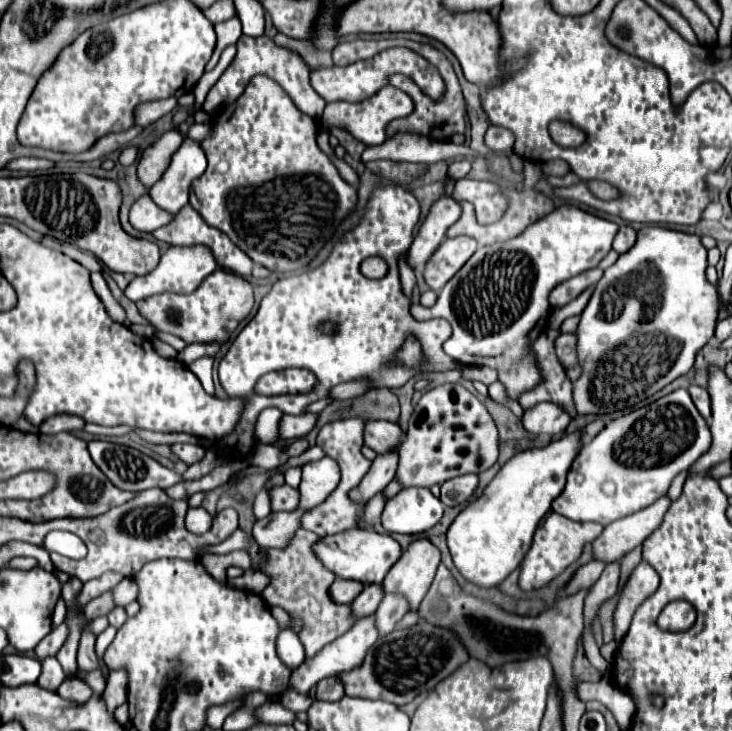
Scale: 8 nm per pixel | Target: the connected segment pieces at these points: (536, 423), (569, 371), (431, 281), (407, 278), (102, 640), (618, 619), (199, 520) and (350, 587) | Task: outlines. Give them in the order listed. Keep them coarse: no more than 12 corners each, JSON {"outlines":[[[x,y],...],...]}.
{"outlines":[[[550,402],[526,410],[530,434],[562,434],[568,414]],[[560,334],[556,356],[574,382],[580,376],[576,334]],[[468,236],[446,238],[424,266],[432,290],[468,262],[478,242]],[[406,254],[400,258],[402,292],[412,300],[416,276],[406,264]],[[108,626],[96,638],[96,654],[102,658],[104,650],[116,636],[116,628]],[[646,560],[632,570],[614,610],[614,640],[626,636],[634,610],[658,590]],[[204,508],[186,514],[186,528],[204,534],[212,528],[212,516]],[[336,578],[328,590],[336,604],[352,604],[362,592],[356,580]]]}

